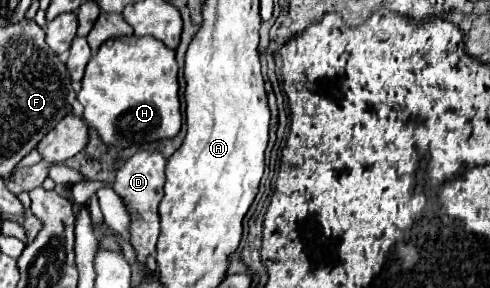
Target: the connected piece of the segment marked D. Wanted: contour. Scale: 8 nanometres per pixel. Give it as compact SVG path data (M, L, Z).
M138 152L128 162L118 170L116 180L114 180L114 190L122 200L126 202L126 208L132 216L132 246L136 248L138 262L144 264L144 258L154 252L156 248L156 238L160 232L160 216L158 216L158 204L162 200L162 188L164 188L164 166L166 160L162 158L160 152Z

